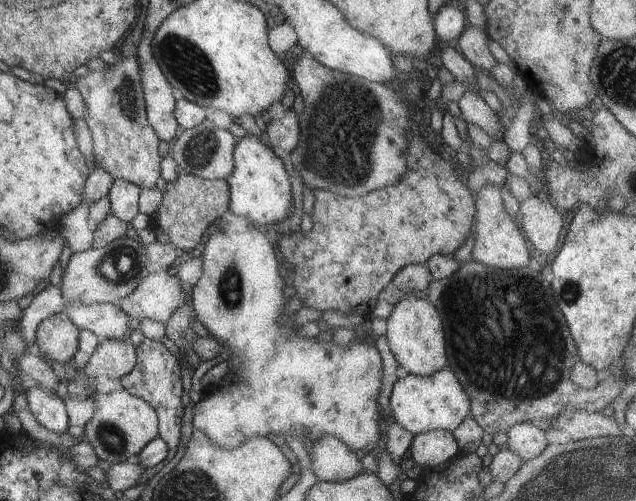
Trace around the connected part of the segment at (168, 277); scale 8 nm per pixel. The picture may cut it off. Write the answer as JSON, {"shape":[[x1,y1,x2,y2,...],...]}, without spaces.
{"shape":[[167,268,149,274,141,280,132,294,117,305,136,323,151,318,165,324,179,306,190,302,183,292,177,275,169,274]]}

